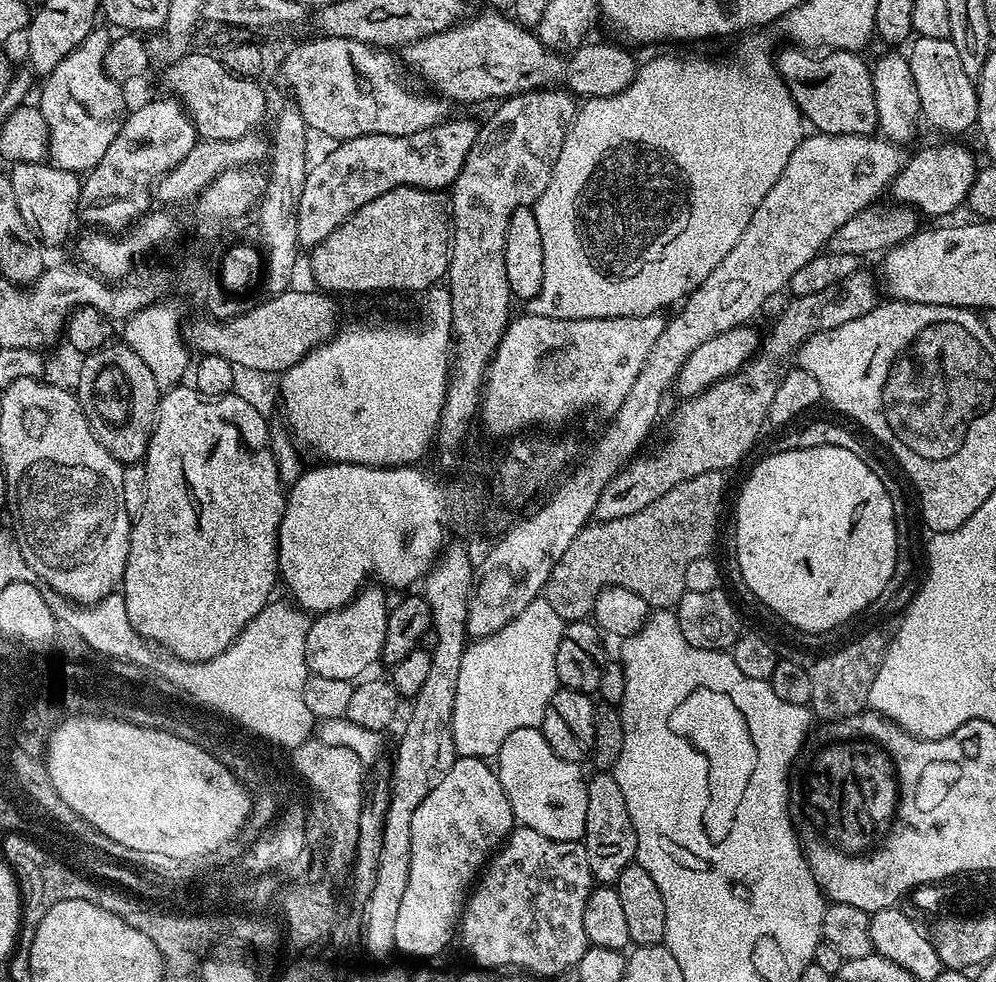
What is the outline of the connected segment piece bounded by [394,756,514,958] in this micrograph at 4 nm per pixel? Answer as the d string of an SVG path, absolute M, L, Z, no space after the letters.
M478 756L457 758L454 766L450 766L450 774L446 774L446 778L442 778L442 782L426 794L422 806L414 810L410 825L410 882L406 882L394 929L394 942L399 955L436 958L451 940L453 943L474 881L493 853L508 839L513 827L512 807L506 798L506 790L502 790L502 782L496 776L495 767Z

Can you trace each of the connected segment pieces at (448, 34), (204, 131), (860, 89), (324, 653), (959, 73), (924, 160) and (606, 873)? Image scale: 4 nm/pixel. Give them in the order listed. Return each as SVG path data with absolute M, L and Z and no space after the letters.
M484 10L473 20L465 19L453 28L404 45L402 60L407 67L408 64L412 67L414 75L429 84L425 85L435 95L460 104L480 104L483 100L503 102L523 92L557 86L563 86L577 98L590 100L626 90L626 86L634 82L638 60L619 43L592 43L585 42L564 55L547 48L535 31L522 27L503 11Z
M189 51L178 62L163 69L164 84L184 105L200 140L233 140L255 133L268 112L268 100L257 81L238 78L226 70L215 55Z
M828 50L823 54L816 54L811 60L803 56L803 51L784 52L775 57L776 71L779 72L784 83L788 85L790 94L794 98L800 115L809 125L813 124L816 132L825 132L831 136L870 136L877 131L878 106L874 102L874 82L869 61L863 60L860 52L842 52Z
M375 587L361 588L346 606L317 615L312 620L310 630L306 634L306 662L311 675L356 682L365 675L363 672L372 663L380 660L382 642L386 642L390 600L384 597L386 592L383 587Z
M916 36L911 44L912 49L907 49L906 55L910 74L914 74L914 86L918 90L921 117L927 123L929 120L940 132L964 132L973 127L978 114L976 86L966 70L962 70L958 50L954 50L952 41Z
M932 144L921 152L916 152L907 157L904 168L892 179L890 185L890 196L893 196L895 203L900 206L907 206L916 209L921 217L927 216L948 216L959 204L963 205L970 194L970 186L974 186L974 178L978 171L976 156L968 148L960 144Z
M600 770L597 776L589 775L586 783L586 830L582 841L586 858L590 858L593 881L600 886L615 885L618 874L626 870L636 859L636 835L634 822L630 822L630 810L626 810L626 798L618 786L615 775Z

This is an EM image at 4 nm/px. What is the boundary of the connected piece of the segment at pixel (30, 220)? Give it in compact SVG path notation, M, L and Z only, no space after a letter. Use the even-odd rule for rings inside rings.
M51 162L12 164L7 175L14 186L18 210L22 210L22 218L26 218L26 226L34 230L45 246L62 243L71 234L72 227L78 224L81 177L77 173L57 168Z

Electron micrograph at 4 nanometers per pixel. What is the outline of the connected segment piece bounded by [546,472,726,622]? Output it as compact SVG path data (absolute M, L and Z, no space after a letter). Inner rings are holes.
M707 472L706 474L698 474L698 478L690 478L684 484L680 484L676 488L671 488L666 494L662 494L662 498L654 498L654 502L650 502L650 506L646 506L646 510L638 510L638 514L626 514L626 518L614 518L597 523L595 526L584 528L578 534L578 538L574 538L574 542L570 542L570 546L566 549L566 554L562 554L562 558L558 558L558 566L554 566L554 570L548 579L548 587L546 589L546 599L550 602L550 606L554 606L554 611L564 619L582 620L592 615L592 604L596 600L597 594L603 588L625 588L634 594L638 594L647 602L649 609L652 610L672 610L676 604L684 596L686 591L686 566L690 566L690 562L694 562L694 558L702 558L709 555L713 550L712 543L716 540L716 527L720 524L720 507L724 504L724 472Z

